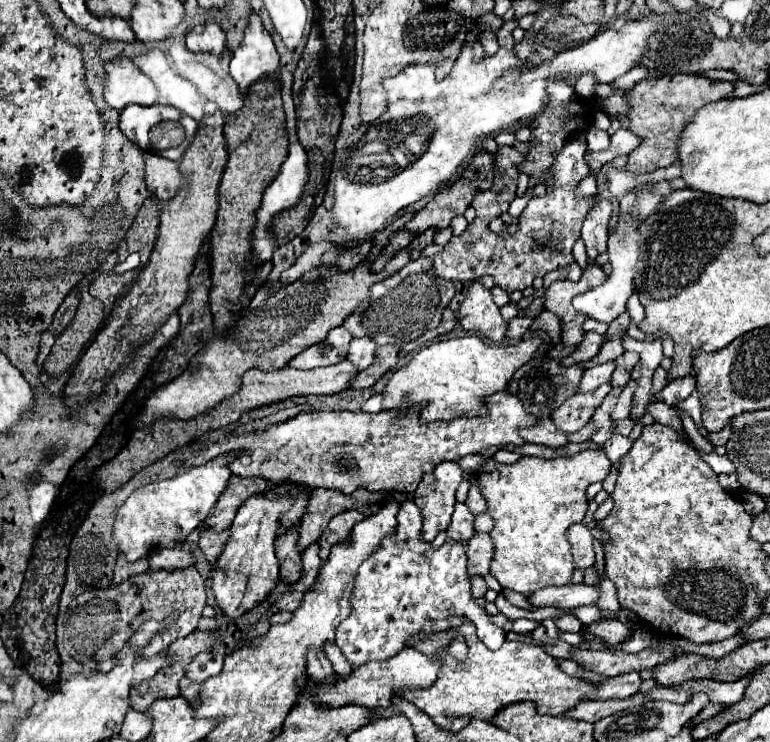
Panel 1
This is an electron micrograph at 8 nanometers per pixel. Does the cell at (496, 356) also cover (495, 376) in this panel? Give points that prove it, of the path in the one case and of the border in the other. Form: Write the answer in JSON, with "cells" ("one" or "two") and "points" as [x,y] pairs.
{"cells":"one","points":[[500,365]]}

